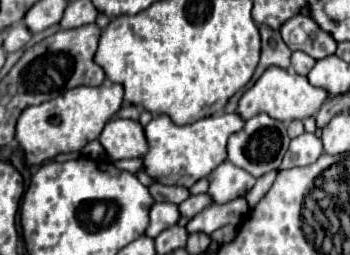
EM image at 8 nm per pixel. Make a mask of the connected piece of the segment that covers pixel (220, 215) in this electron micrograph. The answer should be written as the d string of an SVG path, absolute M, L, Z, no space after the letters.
M236 198L228 204L210 204L208 208L204 208L200 214L196 214L188 224L188 234L192 232L204 232L204 234L212 234L214 230L226 226L226 224L234 224L240 226L246 216L248 216L248 204L246 198Z

